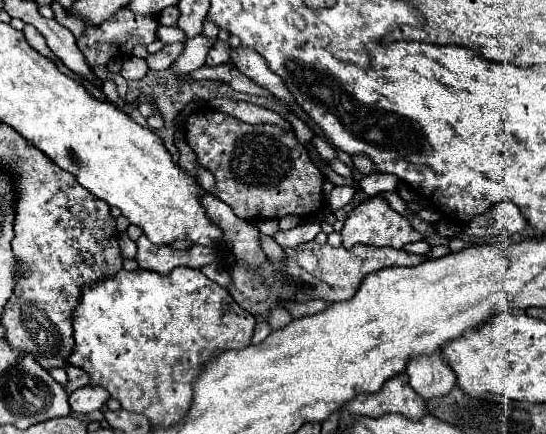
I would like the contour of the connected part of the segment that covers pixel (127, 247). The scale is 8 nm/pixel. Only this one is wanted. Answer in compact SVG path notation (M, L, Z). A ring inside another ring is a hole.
M126 233L120 235L120 249L122 249L122 257L124 259L134 259L134 255L136 255L136 243L130 241L130 237Z

